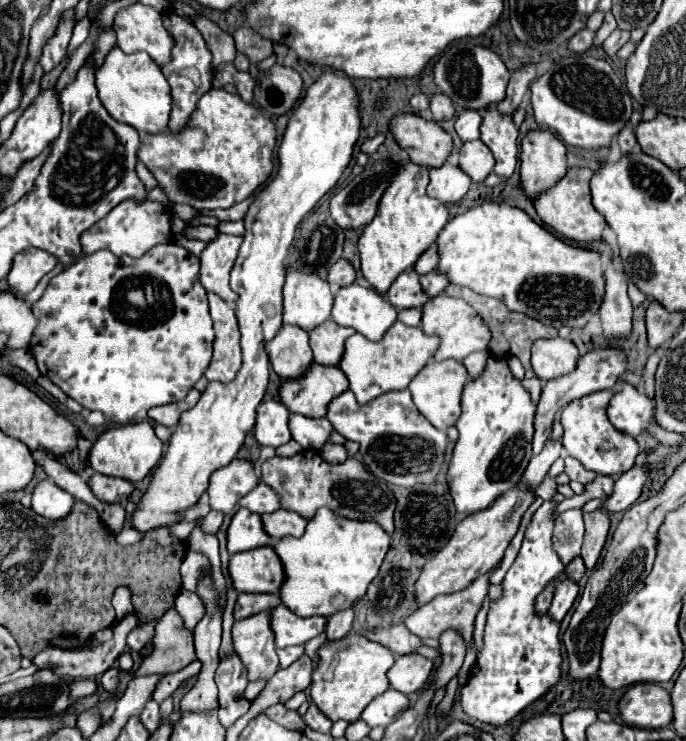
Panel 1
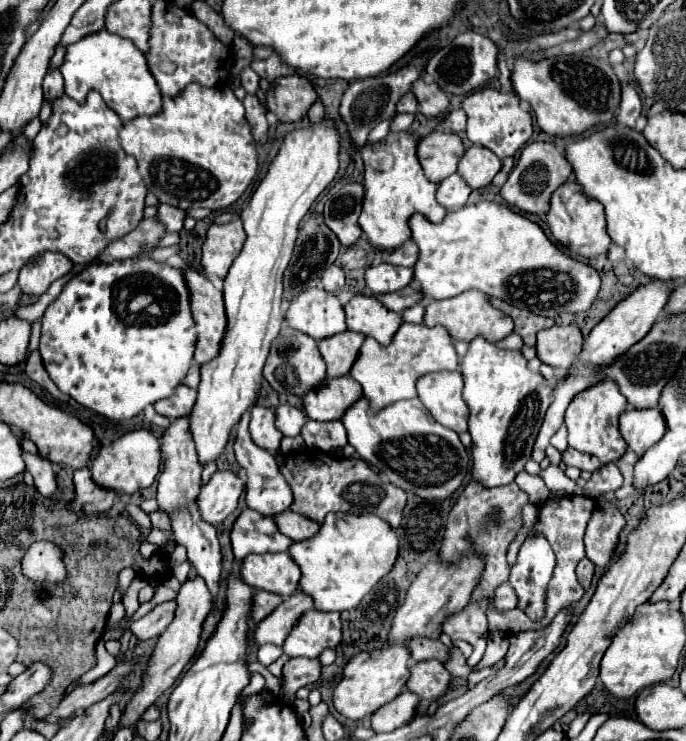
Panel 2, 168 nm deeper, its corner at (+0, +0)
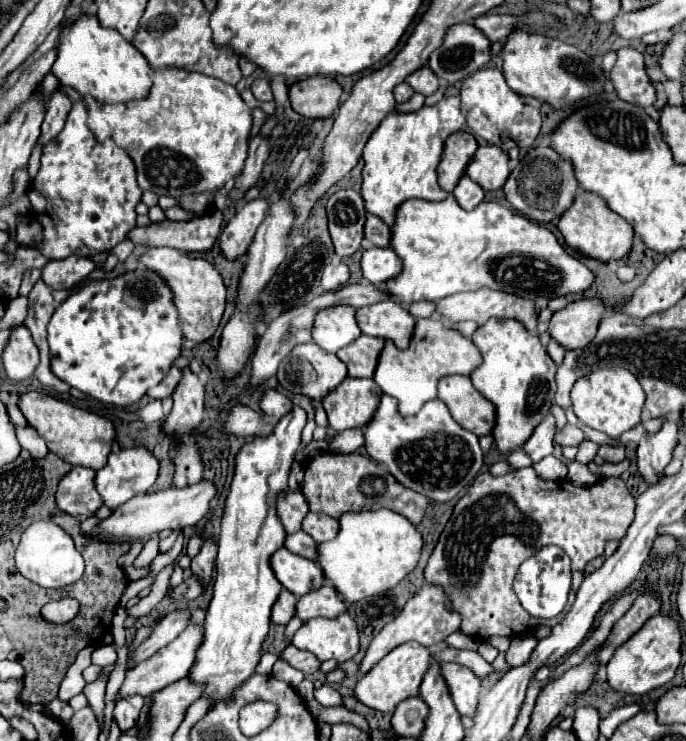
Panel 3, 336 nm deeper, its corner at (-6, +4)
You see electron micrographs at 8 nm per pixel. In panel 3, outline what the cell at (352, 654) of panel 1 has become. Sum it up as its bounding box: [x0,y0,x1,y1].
[356,642,432,712]

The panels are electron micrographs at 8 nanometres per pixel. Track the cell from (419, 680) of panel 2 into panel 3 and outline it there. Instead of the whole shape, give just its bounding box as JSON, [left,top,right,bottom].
[442,664,480,718]

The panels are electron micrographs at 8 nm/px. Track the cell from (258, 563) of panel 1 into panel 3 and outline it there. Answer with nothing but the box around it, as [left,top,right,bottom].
[272,548,324,598]

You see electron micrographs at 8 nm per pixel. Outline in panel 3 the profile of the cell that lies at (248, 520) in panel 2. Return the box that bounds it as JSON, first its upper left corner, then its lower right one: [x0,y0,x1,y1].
[286,530,318,562]

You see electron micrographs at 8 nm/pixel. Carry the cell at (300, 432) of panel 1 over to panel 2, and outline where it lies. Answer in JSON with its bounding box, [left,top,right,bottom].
[276,404,308,436]

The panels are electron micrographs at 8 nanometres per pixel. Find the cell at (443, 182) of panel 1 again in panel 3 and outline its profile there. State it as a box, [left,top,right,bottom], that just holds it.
[454,176,484,210]

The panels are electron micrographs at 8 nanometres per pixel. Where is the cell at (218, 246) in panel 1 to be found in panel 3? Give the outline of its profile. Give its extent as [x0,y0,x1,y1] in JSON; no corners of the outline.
[220,198,270,260]

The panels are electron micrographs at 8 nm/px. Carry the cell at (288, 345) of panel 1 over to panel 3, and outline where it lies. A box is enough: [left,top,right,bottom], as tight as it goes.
[278,342,346,400]

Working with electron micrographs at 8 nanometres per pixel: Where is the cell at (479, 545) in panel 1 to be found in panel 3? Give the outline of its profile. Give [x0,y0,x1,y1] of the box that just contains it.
[358,584,460,676]

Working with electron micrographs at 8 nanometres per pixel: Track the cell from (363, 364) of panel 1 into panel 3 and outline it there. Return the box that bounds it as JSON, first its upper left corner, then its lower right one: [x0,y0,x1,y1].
[374,318,482,416]

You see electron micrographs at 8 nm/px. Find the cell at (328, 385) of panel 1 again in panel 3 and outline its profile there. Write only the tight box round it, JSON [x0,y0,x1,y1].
[322,378,380,432]

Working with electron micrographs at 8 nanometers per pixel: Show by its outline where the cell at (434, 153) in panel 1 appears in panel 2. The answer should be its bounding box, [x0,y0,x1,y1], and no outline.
[418,130,466,184]

